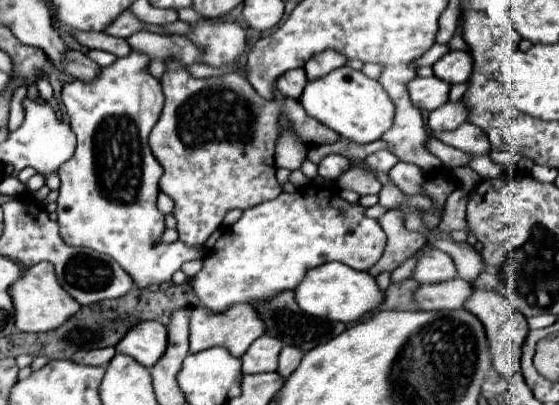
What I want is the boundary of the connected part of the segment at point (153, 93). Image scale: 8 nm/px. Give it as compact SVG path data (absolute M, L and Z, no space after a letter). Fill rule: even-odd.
M131 49L127 57L117 59L109 67L103 67L101 75L93 83L65 83L63 105L67 109L67 115L71 117L69 125L77 135L77 151L67 163L59 167L61 187L57 199L57 215L61 239L71 247L89 247L111 255L141 289L165 282L173 284L173 273L181 269L185 261L201 259L203 249L183 247L179 240L170 244L157 243L161 231L166 229L163 213L155 205L159 193L157 183L163 175L163 169L153 157L147 137L161 115L163 95L159 81L149 73L149 57L141 51Z

